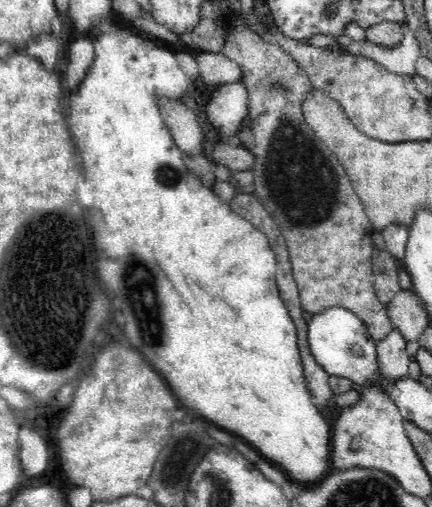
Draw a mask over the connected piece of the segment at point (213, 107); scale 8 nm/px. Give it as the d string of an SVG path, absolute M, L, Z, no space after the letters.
M229 83L215 87L207 103L207 119L225 137L235 137L241 131L241 123L249 113L249 93L247 87L239 83Z

